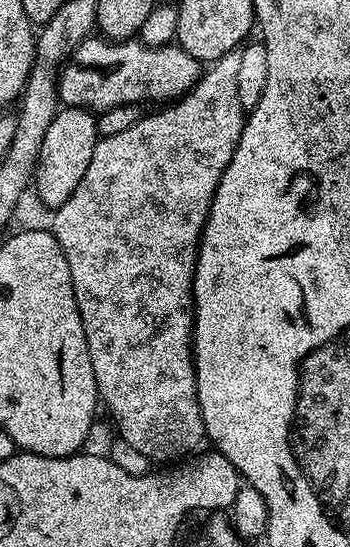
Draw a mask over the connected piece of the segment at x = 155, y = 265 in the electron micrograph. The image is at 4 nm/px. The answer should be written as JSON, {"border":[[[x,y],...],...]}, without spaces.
{"border":[[[238,50],[225,54],[221,59],[214,61],[200,76],[199,80],[191,88],[190,92],[186,92],[180,96],[178,100],[168,103],[160,112],[155,112],[152,116],[147,114],[140,115],[137,122],[133,122],[133,126],[129,126],[129,130],[125,130],[122,134],[113,134],[112,136],[104,136],[98,140],[93,150],[93,158],[89,158],[89,166],[85,170],[81,182],[77,186],[77,190],[73,190],[73,194],[69,194],[69,202],[65,202],[60,208],[54,209],[53,215],[55,216],[49,224],[49,231],[57,238],[57,242],[61,246],[61,250],[65,254],[65,262],[69,262],[69,274],[73,278],[73,294],[77,298],[77,310],[81,314],[81,326],[85,326],[85,342],[89,346],[89,358],[93,362],[93,374],[97,382],[97,390],[99,391],[99,399],[102,407],[107,407],[111,411],[111,416],[115,419],[115,424],[119,427],[117,432],[118,439],[129,442],[129,446],[141,450],[141,454],[145,454],[145,458],[149,462],[155,460],[171,460],[167,462],[179,462],[182,456],[187,456],[190,452],[198,450],[202,444],[207,440],[207,431],[203,425],[201,418],[201,406],[197,402],[197,378],[195,377],[195,353],[193,351],[193,329],[195,327],[195,310],[191,295],[193,294],[193,278],[195,277],[195,259],[199,253],[199,241],[203,239],[203,227],[207,221],[207,215],[211,209],[213,202],[213,194],[217,190],[217,186],[221,182],[221,174],[225,174],[225,166],[229,166],[229,162],[233,158],[233,150],[237,150],[237,142],[241,138],[241,130],[243,129],[243,122],[245,119],[245,109],[241,106],[241,98],[237,94],[237,77],[239,64],[241,62],[241,54]]]}

